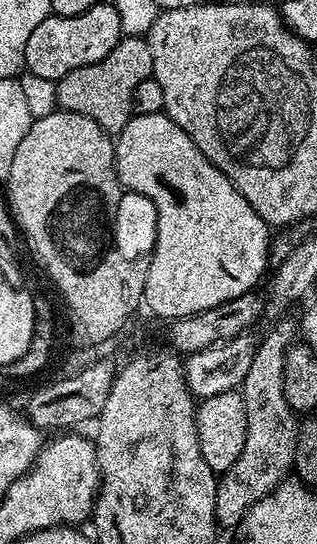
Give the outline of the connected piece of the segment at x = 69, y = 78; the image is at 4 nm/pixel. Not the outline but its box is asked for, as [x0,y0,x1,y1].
[54,35,154,136]

